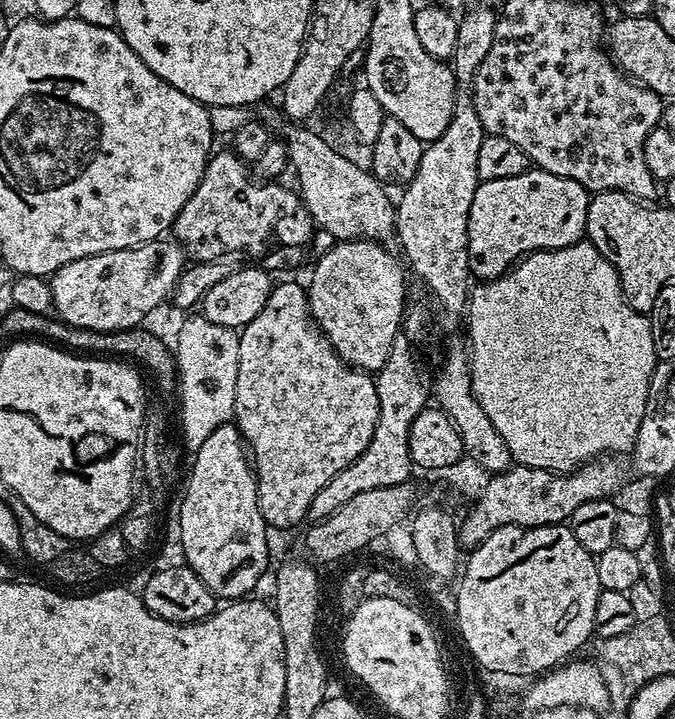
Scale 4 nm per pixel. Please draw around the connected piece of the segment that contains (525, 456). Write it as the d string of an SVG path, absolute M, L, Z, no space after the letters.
M581 242L565 248L551 248L545 252L529 252L498 279L477 283L468 297L466 328L467 324L472 393L478 398L478 406L486 410L486 418L494 422L494 430L502 434L502 442L506 442L516 464L567 474L593 458L600 458L605 454L620 454L616 452L627 453L634 446L638 438L638 426L642 426L642 414L646 410L652 372L658 363L652 337L652 321L645 313L629 306L622 294L622 286L614 266L595 246Z

